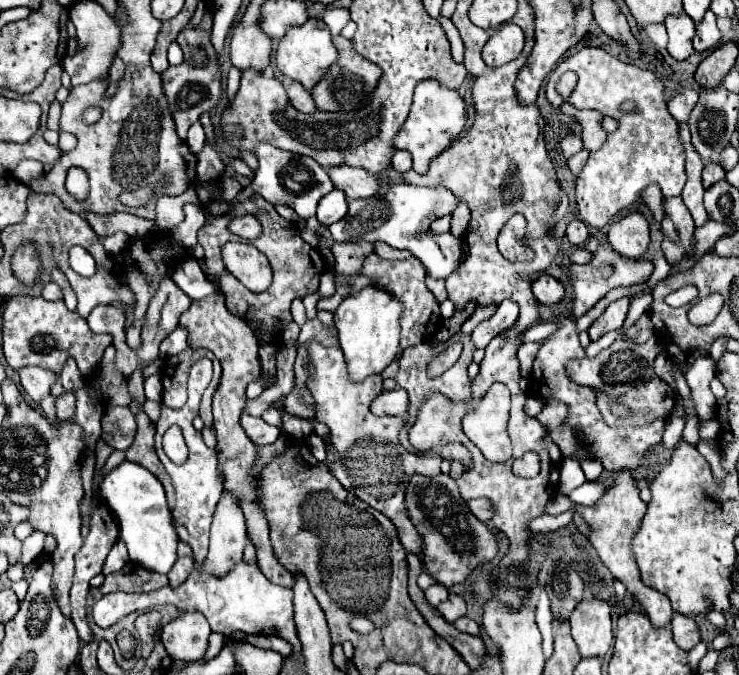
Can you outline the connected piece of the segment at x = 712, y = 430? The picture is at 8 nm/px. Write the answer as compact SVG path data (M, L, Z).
M710 420L708 424L704 424L700 428L700 438L702 440L712 440L712 438L718 436L718 432L720 432L720 422L718 420Z

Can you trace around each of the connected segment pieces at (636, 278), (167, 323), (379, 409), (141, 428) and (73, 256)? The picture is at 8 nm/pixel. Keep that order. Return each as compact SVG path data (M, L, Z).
M602 242L600 248L594 252L594 260L590 264L572 264L570 268L570 282L574 288L574 318L586 314L598 300L602 300L612 288L618 286L632 286L632 284L642 284L644 280L650 278L654 270L654 264L648 260L622 260L620 256L616 256L616 252L612 252L612 248L608 248L608 242Z
M166 276L150 300L142 326L142 348L136 350L144 364L158 358L160 342L178 326L176 320L188 308L190 298Z
M402 388L384 392L380 398L372 402L372 414L376 416L406 416L406 410L408 410L408 394Z
M140 412L136 414L136 420L138 420L138 432L136 432L136 438L132 442L132 446L126 450L126 458L144 466L146 470L150 470L164 486L166 490L166 498L168 498L168 504L170 504L170 510L174 506L174 488L172 488L172 482L170 482L170 476L164 472L156 452L154 452L154 424L152 420Z
M74 246L70 250L70 266L74 272L82 274L82 276L92 276L96 272L96 262L94 258L80 246Z

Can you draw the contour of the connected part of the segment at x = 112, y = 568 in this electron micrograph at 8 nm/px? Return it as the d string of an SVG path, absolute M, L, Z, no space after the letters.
M120 538L120 540L112 546L112 550L110 550L110 554L108 554L106 562L104 562L102 574L108 576L108 574L112 574L112 572L118 572L126 562L128 562L128 552L126 552L126 544L124 544L124 540Z

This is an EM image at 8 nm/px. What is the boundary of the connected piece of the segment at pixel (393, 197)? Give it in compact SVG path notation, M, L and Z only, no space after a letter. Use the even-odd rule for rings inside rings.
M390 184L388 192L384 194L384 198L372 198L372 200L348 200L348 214L326 226L330 236L336 242L386 242L392 248L398 250L410 250L426 268L426 272L434 278L448 278L460 264L460 240L452 234L428 234L428 226L446 214L452 214L456 208L458 200L452 196L452 192L444 190L442 186L436 188L422 188L422 186L412 186L412 184Z

